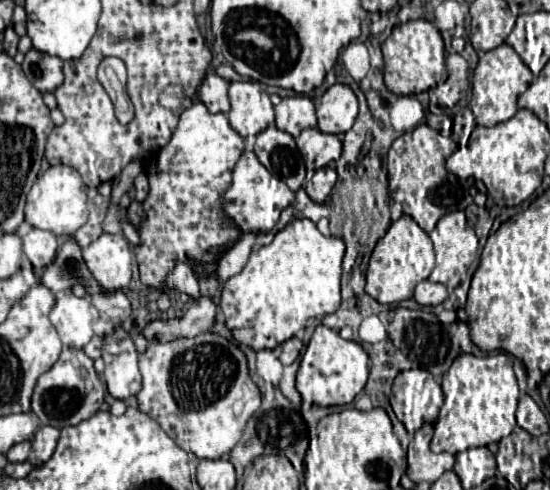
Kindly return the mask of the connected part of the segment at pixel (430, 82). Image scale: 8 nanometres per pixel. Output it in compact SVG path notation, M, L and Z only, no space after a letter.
M425 19L397 25L381 45L385 59L385 85L395 95L417 95L437 85L445 73L445 45L437 27Z

